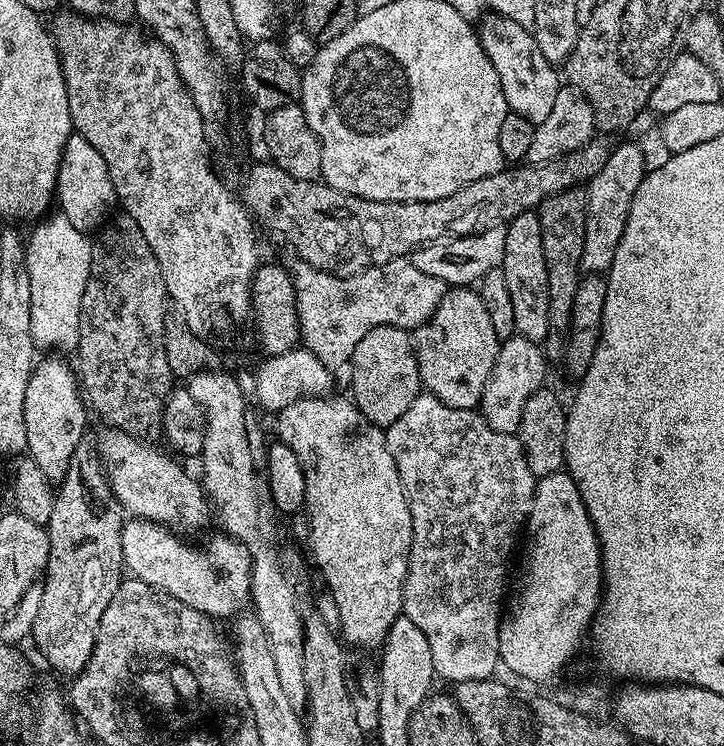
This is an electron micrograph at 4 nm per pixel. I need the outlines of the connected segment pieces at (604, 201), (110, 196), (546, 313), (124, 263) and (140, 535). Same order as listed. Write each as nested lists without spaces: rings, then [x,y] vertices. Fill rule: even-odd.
[[[639,143],[620,144],[609,151],[606,158],[606,166],[594,174],[594,178],[588,181],[588,205],[586,206],[586,226],[584,227],[584,241],[582,242],[581,269],[588,274],[607,273],[608,267],[614,262],[614,250],[618,250],[618,242],[622,238],[622,230],[626,230],[626,218],[630,214],[630,202],[638,190],[638,186],[644,180],[646,173],[642,162],[642,150]]]
[[[72,134],[67,139],[62,152],[62,162],[59,164],[59,178],[57,180],[56,200],[61,215],[69,219],[70,224],[82,233],[99,229],[103,225],[104,216],[117,205],[116,191],[110,179],[110,172],[102,154],[82,138],[81,135]]]
[[[535,211],[518,214],[506,225],[506,254],[503,270],[506,274],[506,287],[510,290],[510,302],[514,306],[514,326],[516,335],[527,340],[543,342],[550,326],[550,298],[546,286],[546,257],[542,254],[542,226],[540,217]]]
[[[120,214],[108,226],[92,245],[90,278],[80,307],[80,340],[74,352],[80,355],[78,376],[91,409],[101,412],[111,427],[139,437],[161,423],[164,402],[174,388],[174,364],[166,343],[168,291],[162,266],[142,238],[138,222]]]
[[[128,518],[124,521],[124,529],[120,535],[122,542],[122,558],[124,568],[135,579],[146,582],[157,588],[162,586],[162,591],[178,598],[178,602],[186,602],[194,610],[204,612],[213,618],[230,616],[236,618],[249,607],[252,600],[252,553],[241,540],[235,540],[233,536],[219,534],[209,544],[190,542],[190,562],[188,558],[178,562],[182,570],[174,574],[166,574],[166,578],[160,574],[160,540],[164,540],[164,525],[156,524],[153,520],[137,520]],[[202,554],[202,574],[198,572],[200,564],[196,562],[196,556]]]

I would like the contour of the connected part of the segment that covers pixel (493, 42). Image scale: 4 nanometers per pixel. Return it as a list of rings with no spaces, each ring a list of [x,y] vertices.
[[[488,12],[479,17],[478,35],[486,56],[494,62],[494,70],[498,70],[498,82],[502,82],[508,111],[522,114],[522,118],[534,125],[546,122],[550,110],[554,110],[554,98],[558,98],[562,80],[557,65],[546,62],[542,50],[538,50],[538,42],[531,31],[518,26],[518,22],[510,18],[499,16],[497,12]]]

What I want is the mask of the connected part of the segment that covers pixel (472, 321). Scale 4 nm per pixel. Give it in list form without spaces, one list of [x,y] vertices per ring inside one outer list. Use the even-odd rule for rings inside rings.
[[[452,286],[429,320],[414,332],[414,351],[420,383],[446,406],[475,409],[500,353],[501,340],[494,334],[490,313],[472,286]]]

